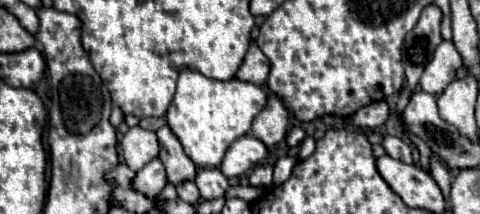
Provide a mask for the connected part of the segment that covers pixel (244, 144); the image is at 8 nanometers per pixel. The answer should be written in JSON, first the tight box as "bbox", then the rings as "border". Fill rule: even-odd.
{"bbox":[221,136,267,178],"border":[[[241,136],[241,140],[235,140],[229,146],[229,152],[225,152],[225,160],[221,162],[221,172],[225,172],[225,176],[229,178],[237,178],[241,174],[247,174],[251,168],[255,168],[259,162],[263,162],[267,158],[267,146],[249,136]]]}

